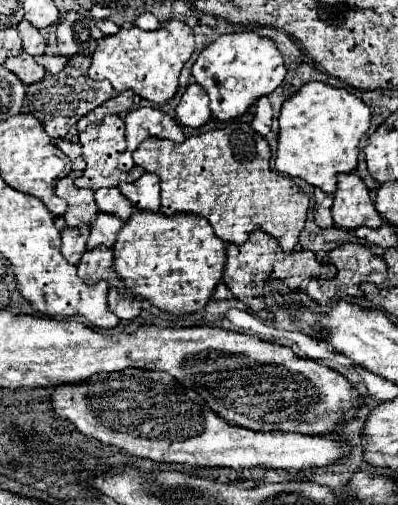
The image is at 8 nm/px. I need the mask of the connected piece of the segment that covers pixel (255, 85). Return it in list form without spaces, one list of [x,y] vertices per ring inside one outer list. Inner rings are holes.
[[[256,32],[222,34],[194,62],[192,78],[210,96],[212,116],[220,122],[234,120],[262,96],[272,94],[284,80],[286,68],[276,44],[270,38],[260,38]]]

